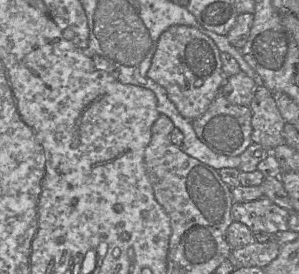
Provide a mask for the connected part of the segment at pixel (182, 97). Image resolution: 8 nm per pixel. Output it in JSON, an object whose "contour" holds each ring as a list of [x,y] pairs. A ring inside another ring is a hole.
{"contour":[[[174,25],[161,34],[147,75],[166,89],[179,113],[193,122],[207,111],[225,83],[220,53],[214,41],[197,28]]]}

